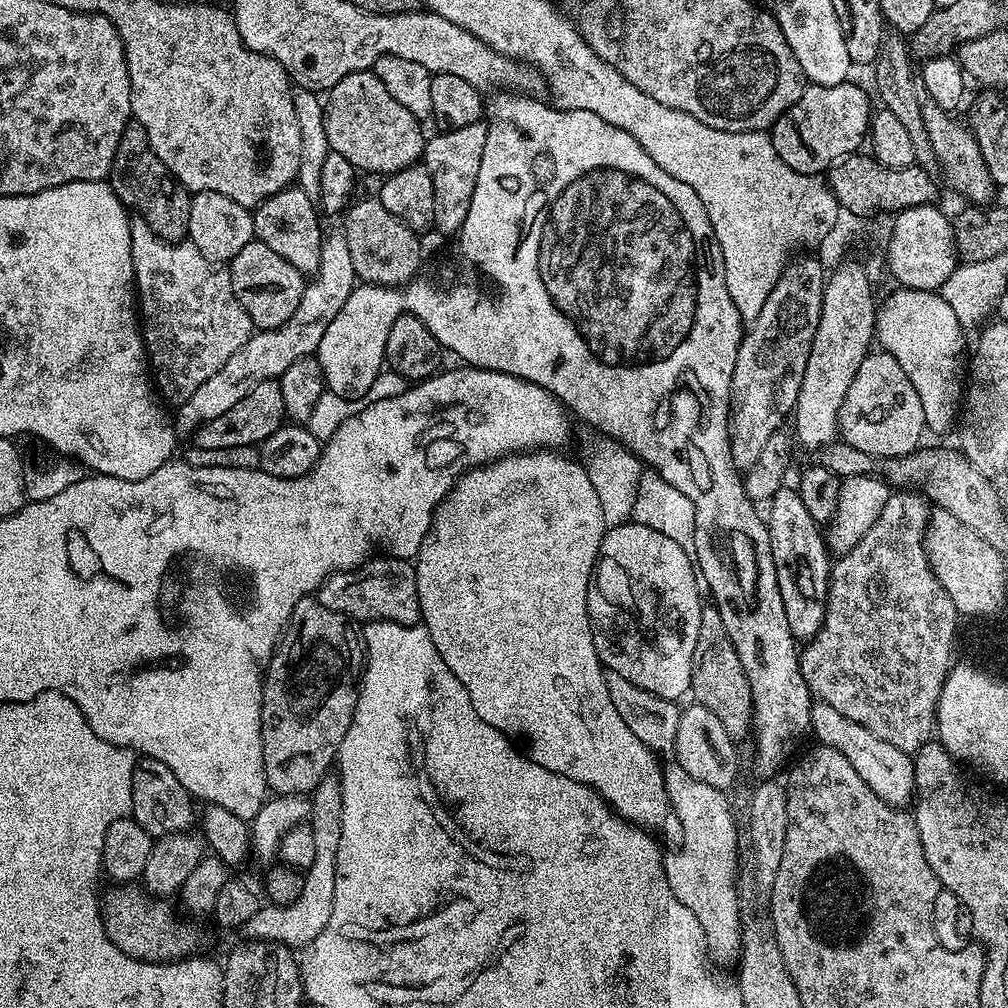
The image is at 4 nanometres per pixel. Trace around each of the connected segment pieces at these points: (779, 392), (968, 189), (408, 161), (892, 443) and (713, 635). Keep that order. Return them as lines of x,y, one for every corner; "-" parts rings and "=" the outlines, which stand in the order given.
799,256
788,261
784,273
780,275
778,282
774,282
770,298
766,298
758,318
747,325
740,341
740,349
736,351
728,414
728,441
732,466
737,470
747,470
758,462
759,454
765,449
772,432
781,427
780,419
795,409
798,390
802,386
802,374
806,372
806,358
810,358
810,346
814,346
814,334
818,334
826,268
812,256
=
923,86
918,87
918,106
922,106
922,123
926,125
926,135
930,137
939,171
944,171
945,182
969,205
991,205
998,193
998,186
994,178
990,178
990,170
986,170
982,150
978,150
978,142
972,136
969,125
964,122
959,124
953,113
942,110
942,106
926,94
=
375,71
351,72
346,74
346,78
342,78
342,82
328,89
324,117
326,138
329,140
331,151
342,154
342,158
349,160
361,173
377,172
377,177
383,178
417,163
424,155
426,132
420,129
423,128
421,121
417,120
414,114
410,114
406,106
402,106
391,96
390,90
382,86
=
869,351
858,366
854,382
850,382
850,390
846,390
846,398
840,407
839,439
875,458
885,458
917,451
920,435
925,432
922,402
918,390
914,390
914,382
906,378
906,370
902,370
888,352
=
708,602
700,609
700,625
698,626
698,642
694,642
694,658
692,659
692,686
690,696
693,701
702,706
706,706
706,710
710,710
710,714
718,717
718,722
722,722
722,727
726,729
726,734
730,734
733,742
741,742
740,740
749,739
750,731
754,726
754,713
752,710
752,691
750,690
750,682
746,678
746,670
742,670
742,662
738,662
738,654
734,650
734,642
730,642
730,634
726,634
726,625
722,622
722,614
718,614
715,603

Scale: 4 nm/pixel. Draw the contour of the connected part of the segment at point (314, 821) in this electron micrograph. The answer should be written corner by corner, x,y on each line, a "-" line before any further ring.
329,774
321,780
310,794
312,814
310,827
314,834
314,862
304,872
302,895
298,902
289,904
268,904
261,906
258,914
250,918
242,929
248,940
270,940
273,944
283,944
289,950
307,948
330,922
334,910
334,882
336,881
336,859
338,858
338,838
342,818
342,794
340,782
335,775

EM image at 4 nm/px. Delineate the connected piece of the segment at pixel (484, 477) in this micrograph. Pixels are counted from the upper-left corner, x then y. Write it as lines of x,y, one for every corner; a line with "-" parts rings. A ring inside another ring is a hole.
533,450
527,454
504,456
491,464
481,464
479,468
470,468
456,482
456,487
445,496
436,515
432,517
432,525
420,547
420,553
414,557
416,569
416,589
420,603
420,618
428,629
430,638
442,654
442,662
450,666
454,678
466,686
466,694
470,694
470,702
482,718
494,730
507,736
519,751
538,766
550,770
554,774
562,774
566,778
574,778
574,782
582,782
602,797
605,804
620,817
636,827
649,833
661,832
672,842
679,841
680,823
672,813
672,804
666,794
662,764
659,764
657,753
638,742
637,736
629,730
626,722
614,707
610,699
610,690
606,690
606,671
600,663
600,655
594,646
592,619
588,613
588,589
594,579
594,569
600,559
600,547
606,531
602,518
602,502
598,502
598,494
594,491
588,472
583,463
566,460
552,450

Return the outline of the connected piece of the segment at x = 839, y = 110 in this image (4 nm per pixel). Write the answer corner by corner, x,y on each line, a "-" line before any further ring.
809,83
802,98
773,122
770,129
772,145
778,158
782,158
790,170
811,178
815,172
823,173
837,164
844,156
861,151
860,143
865,143
870,132
870,110
868,112
867,94
852,83
838,86

